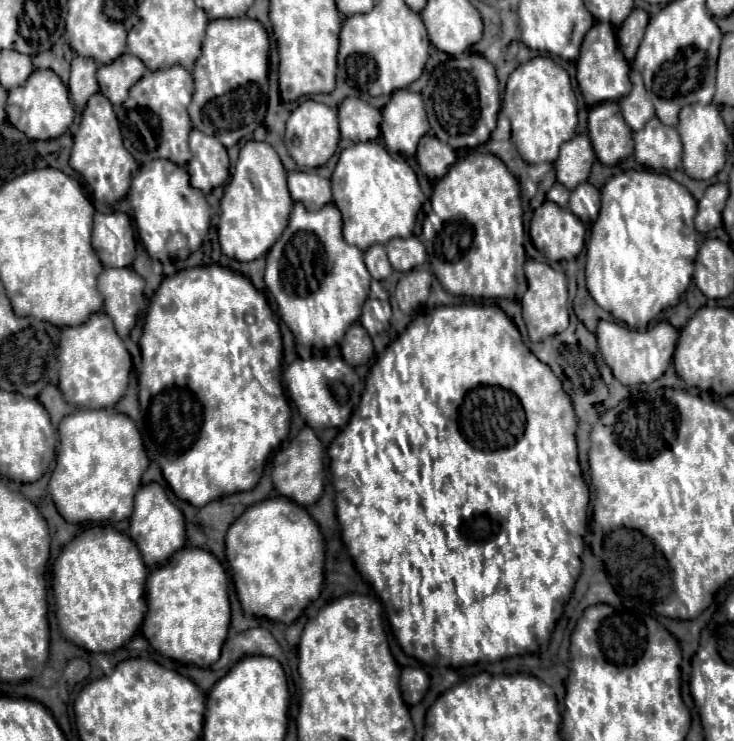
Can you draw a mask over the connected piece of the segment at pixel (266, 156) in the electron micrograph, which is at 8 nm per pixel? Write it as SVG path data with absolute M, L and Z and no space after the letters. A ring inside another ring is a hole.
M248 141L240 149L236 169L220 201L222 215L218 223L218 239L222 253L238 261L254 261L266 255L286 229L292 205L294 201L286 187L286 171L274 147L270 143Z

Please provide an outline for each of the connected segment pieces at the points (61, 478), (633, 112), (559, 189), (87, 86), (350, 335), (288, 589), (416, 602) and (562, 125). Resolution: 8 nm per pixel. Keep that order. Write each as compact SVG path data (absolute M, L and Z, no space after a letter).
M78 409L60 421L58 435L60 453L48 483L58 513L70 523L128 519L140 477L150 463L134 421L116 409Z
M638 71L630 73L630 81L632 81L632 91L620 99L620 107L622 107L622 115L628 127L638 131L646 125L648 119L654 117L654 105L650 103L646 95L642 75L638 75Z
M554 183L554 187L548 191L546 199L548 201L554 201L558 203L560 207L568 207L568 197L570 197L570 191L566 187L562 187L560 183Z
M76 55L72 59L72 71L70 71L70 99L74 101L74 105L84 107L86 101L90 99L90 95L94 95L98 91L98 81L96 81L96 61L90 57L80 57Z
M354 323L354 325L346 331L344 341L342 341L340 347L342 347L342 357L344 357L344 361L350 363L350 365L354 365L354 367L366 363L366 361L372 357L372 353L374 353L374 349L372 349L372 339L368 337L366 329L364 329L360 323Z
M276 497L250 505L226 533L226 559L234 575L238 599L248 615L290 625L300 617L306 605L320 595L324 581L324 539L316 521L306 513L306 509L290 499Z
M466 303L436 307L429 313L417 316L406 327L406 331L378 357L370 369L366 389L350 423L332 441L328 453L332 459L330 471L334 475L336 515L342 527L342 539L358 573L378 593L394 635L406 655L416 657L426 665L462 667L478 661L514 657L518 653L536 653L548 643L548 637L556 625L556 615L560 609L564 609L564 603L568 601L581 573L584 535L588 531L589 488L579 464L576 425L578 421L572 401L564 393L560 379L522 343L514 321L496 305Z
M534 57L518 65L506 83L502 113L512 123L512 141L526 163L554 163L562 143L576 135L578 109L570 75L550 57Z

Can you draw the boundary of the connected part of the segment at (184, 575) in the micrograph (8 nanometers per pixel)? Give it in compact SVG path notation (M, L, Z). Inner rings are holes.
M184 547L148 577L148 613L142 633L148 643L174 661L210 667L220 657L220 647L230 625L226 571L218 559L202 549Z

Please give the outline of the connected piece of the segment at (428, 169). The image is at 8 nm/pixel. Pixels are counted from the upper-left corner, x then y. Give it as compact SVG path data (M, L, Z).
M424 135L418 143L416 159L420 171L428 175L432 181L436 181L442 175L446 175L448 167L456 161L456 151L448 143L442 143L438 137Z

